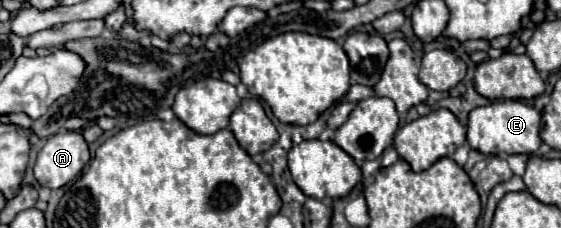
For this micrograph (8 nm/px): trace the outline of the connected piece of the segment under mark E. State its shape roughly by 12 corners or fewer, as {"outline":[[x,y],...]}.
{"outline":[[514,99],[476,107],[468,145],[488,157],[538,151],[540,111]]}

